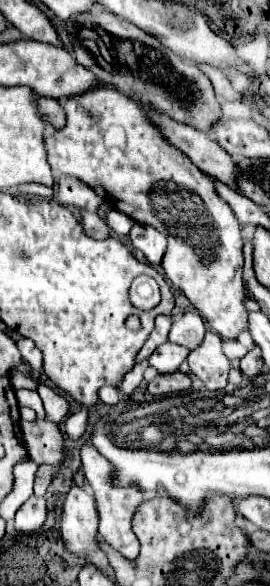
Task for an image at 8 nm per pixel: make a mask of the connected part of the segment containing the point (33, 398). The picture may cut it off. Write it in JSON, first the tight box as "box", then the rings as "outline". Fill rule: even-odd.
{"box":[16,392,44,418],"outline":[[[16,392],[16,398],[18,398],[20,406],[30,406],[36,412],[36,418],[44,418],[42,400],[36,392]]]}

